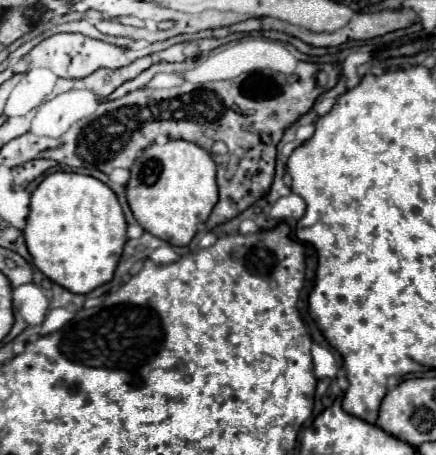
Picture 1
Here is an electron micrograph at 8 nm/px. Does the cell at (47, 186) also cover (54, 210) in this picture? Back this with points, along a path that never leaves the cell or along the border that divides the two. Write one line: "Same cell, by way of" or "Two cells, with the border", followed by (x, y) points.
Same cell, by way of (42, 200)

